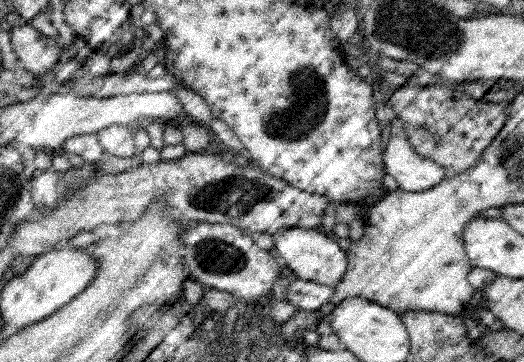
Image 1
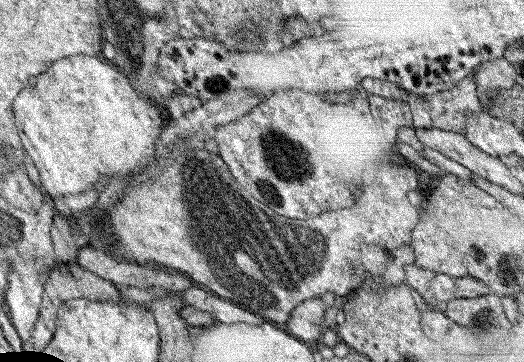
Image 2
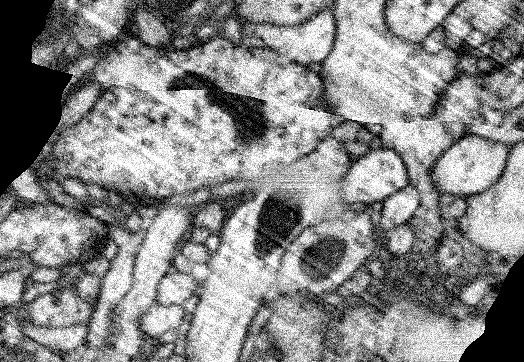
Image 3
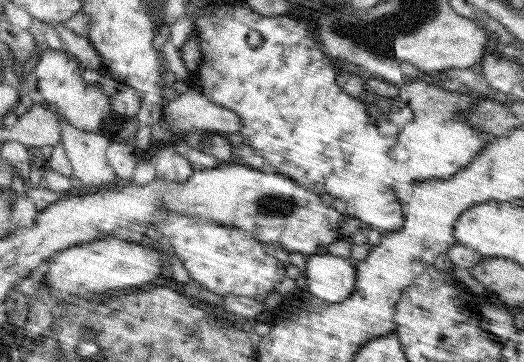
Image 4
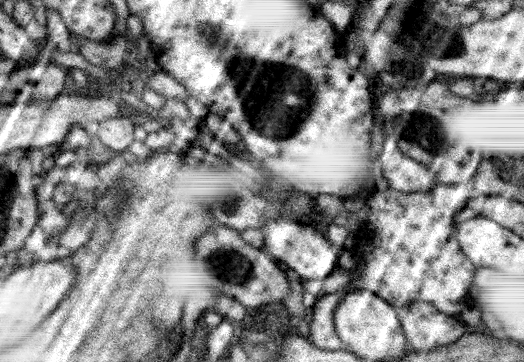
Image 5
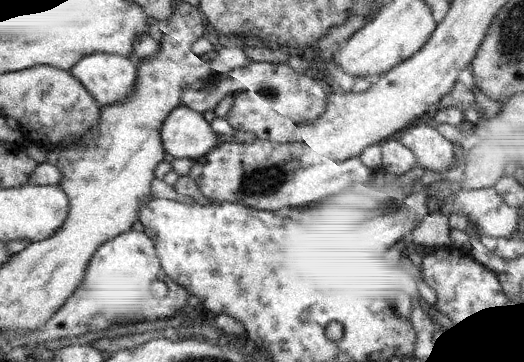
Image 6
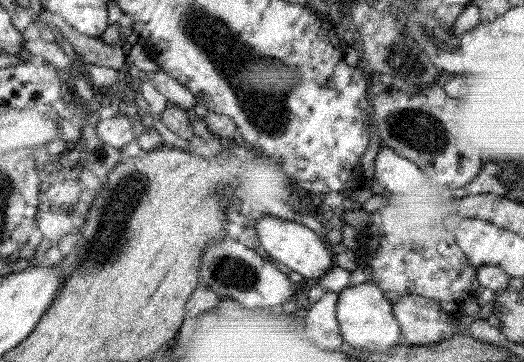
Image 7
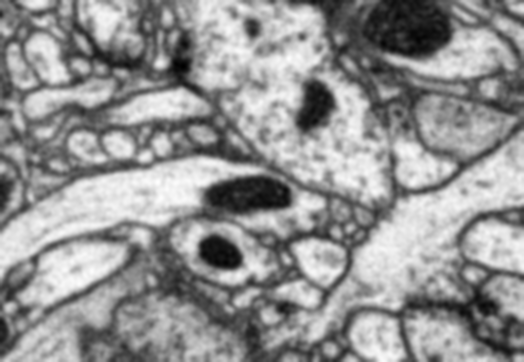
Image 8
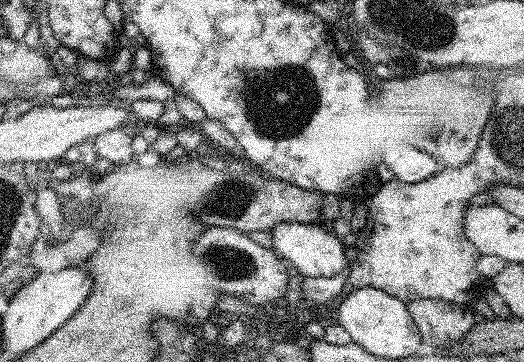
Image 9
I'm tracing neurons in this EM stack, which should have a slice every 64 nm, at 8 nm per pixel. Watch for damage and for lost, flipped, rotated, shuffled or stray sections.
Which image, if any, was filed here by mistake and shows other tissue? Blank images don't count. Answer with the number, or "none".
2

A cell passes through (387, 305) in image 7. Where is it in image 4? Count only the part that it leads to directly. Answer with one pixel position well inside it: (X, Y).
(382, 359)

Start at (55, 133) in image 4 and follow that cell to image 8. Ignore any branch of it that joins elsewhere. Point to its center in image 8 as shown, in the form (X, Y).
(92, 93)

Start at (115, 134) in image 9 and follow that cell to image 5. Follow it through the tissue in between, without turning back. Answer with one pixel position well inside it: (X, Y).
(117, 133)

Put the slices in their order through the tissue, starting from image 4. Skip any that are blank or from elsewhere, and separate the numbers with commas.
4, 6, 8, 3, 1, 9, 5, 7

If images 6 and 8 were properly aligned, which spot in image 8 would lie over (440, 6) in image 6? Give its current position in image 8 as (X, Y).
(27, 273)

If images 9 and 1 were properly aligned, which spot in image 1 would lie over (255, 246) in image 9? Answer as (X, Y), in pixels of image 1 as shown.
(251, 245)

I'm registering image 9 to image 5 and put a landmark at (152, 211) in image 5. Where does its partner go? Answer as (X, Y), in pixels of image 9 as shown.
(154, 218)

